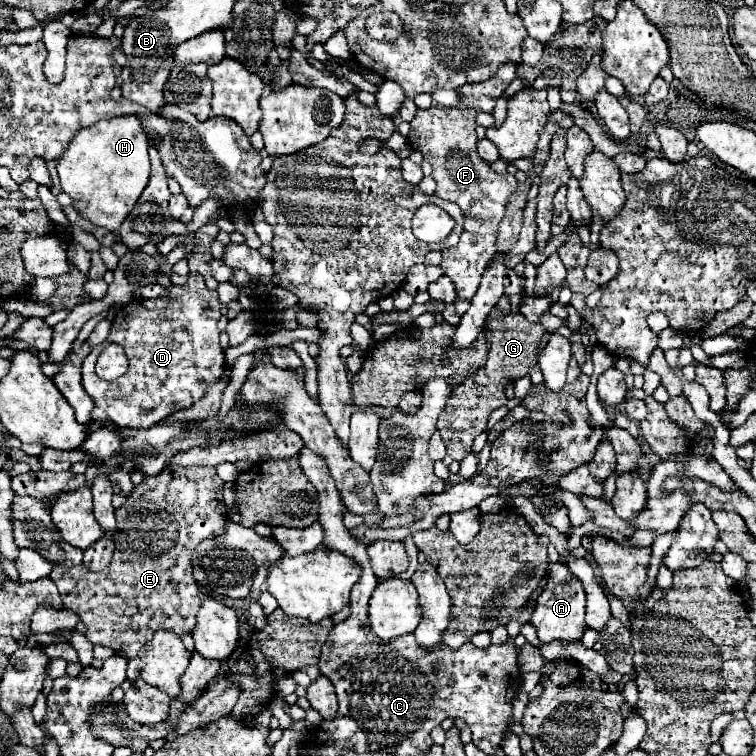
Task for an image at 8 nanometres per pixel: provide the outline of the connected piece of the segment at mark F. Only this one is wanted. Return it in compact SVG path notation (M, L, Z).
M432 104L430 120L424 122L424 110L418 110L416 118L410 122L408 142L414 150L420 150L424 158L432 164L432 178L436 180L436 196L456 202L464 212L464 232L454 248L442 250L442 270L454 282L458 298L472 300L480 284L480 276L488 260L496 252L496 230L506 212L506 200L516 190L516 178L510 174L496 174L490 170L477 152L476 114L462 110L459 105L447 108L442 104Z

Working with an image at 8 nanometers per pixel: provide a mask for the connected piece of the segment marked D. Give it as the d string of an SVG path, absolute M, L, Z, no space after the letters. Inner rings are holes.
M190 272L184 286L168 286L160 298L124 304L112 320L106 342L92 348L82 364L84 390L114 424L128 428L149 428L170 414L189 408L204 396L205 385L218 382L225 369L224 350L218 342L220 306L218 292L208 290L198 272ZM112 342L124 348L130 368L124 376L108 382L96 376L94 364L98 354Z

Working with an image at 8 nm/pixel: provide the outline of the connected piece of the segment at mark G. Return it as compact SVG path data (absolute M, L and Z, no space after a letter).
M492 310L490 330L486 334L490 340L488 364L480 368L478 374L468 376L464 384L454 388L454 394L448 398L446 408L442 410L436 424L436 430L446 444L448 456L456 462L462 462L472 452L472 442L480 432L486 430L490 414L508 402L504 384L528 374L530 366L536 362L536 348L544 336L544 328L540 324L530 324L522 314L508 314L502 318L496 310Z

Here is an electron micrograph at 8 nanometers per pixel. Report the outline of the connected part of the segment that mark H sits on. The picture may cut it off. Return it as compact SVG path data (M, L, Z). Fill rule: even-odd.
M128 114L78 130L58 164L58 176L62 190L72 196L72 206L84 218L110 232L118 230L150 178L148 138L140 118Z

